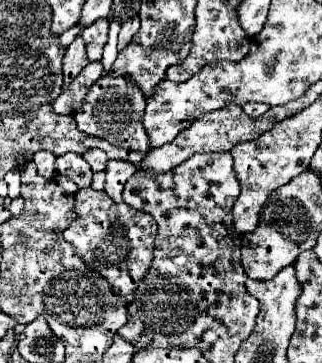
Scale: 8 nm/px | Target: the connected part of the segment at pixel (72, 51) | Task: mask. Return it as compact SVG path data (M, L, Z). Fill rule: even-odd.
M77 36L69 46L67 46L67 52L65 52L65 58L63 58L63 74L65 74L65 84L71 84L77 74L89 64L89 58L85 54L85 42L81 36Z

